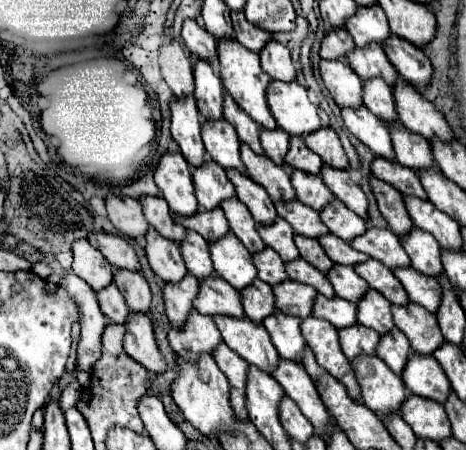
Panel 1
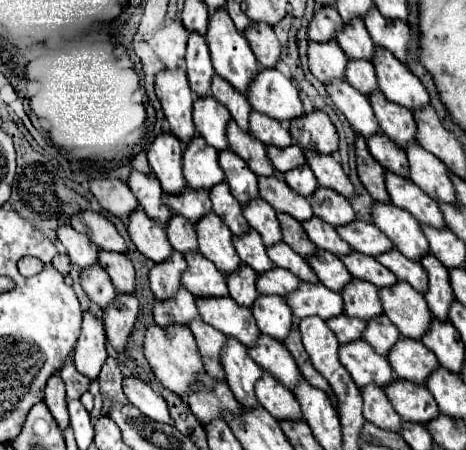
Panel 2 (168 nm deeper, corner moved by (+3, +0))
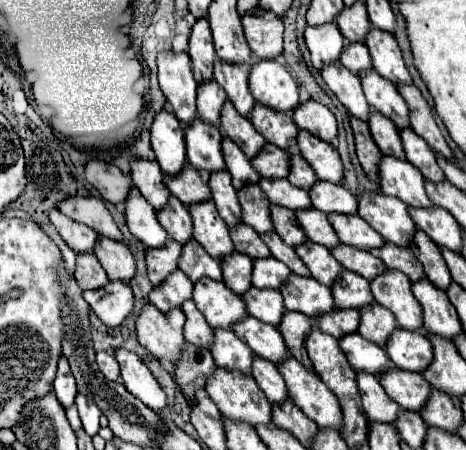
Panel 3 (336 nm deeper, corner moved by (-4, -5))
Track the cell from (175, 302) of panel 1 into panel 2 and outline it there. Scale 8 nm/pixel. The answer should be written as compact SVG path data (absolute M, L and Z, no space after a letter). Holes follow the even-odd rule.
M172 251L172 257L168 261L154 263L154 267L148 273L148 281L150 281L150 289L156 295L156 299L164 301L178 291L184 269L186 269L184 255L176 251Z

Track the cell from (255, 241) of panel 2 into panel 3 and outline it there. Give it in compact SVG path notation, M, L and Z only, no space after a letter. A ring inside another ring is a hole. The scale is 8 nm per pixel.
M239 224L239 226L231 228L231 238L233 238L235 250L241 252L241 254L247 254L253 260L271 256L265 242L259 238L259 234L247 224Z

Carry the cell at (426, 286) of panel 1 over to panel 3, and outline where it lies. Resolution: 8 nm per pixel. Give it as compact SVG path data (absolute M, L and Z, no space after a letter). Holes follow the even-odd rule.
M385 244L385 246L369 250L369 252L373 256L377 256L379 260L383 260L389 270L399 270L399 272L407 274L411 282L419 282L419 280L425 278L425 270L423 270L421 262L415 258L415 254L409 248L403 250L399 246Z

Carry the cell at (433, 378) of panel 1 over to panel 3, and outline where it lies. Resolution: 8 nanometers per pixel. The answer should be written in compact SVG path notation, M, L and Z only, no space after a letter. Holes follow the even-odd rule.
M403 328L391 334L391 342L387 342L387 354L397 368L419 374L425 372L433 362L431 342L427 342L421 332L409 332Z

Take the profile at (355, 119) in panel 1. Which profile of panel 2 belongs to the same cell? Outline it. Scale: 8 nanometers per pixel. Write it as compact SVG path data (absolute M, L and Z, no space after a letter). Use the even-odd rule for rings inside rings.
M346 79L340 81L330 81L326 85L326 91L334 105L344 113L348 123L354 127L356 133L364 135L366 139L374 133L378 133L378 123L374 117L374 111L370 107L368 97L358 93L358 89L352 89Z

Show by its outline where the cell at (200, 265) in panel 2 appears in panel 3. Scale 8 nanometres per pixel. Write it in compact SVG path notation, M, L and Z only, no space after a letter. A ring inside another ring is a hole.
M191 240L187 242L187 246L183 246L183 258L179 260L179 268L187 274L191 282L197 282L199 278L211 278L217 282L223 280L221 262L211 258L197 240Z

